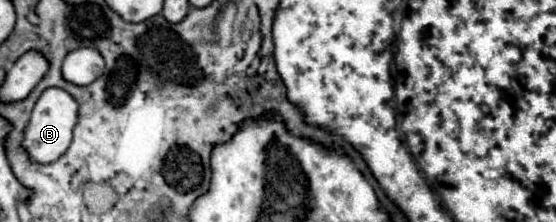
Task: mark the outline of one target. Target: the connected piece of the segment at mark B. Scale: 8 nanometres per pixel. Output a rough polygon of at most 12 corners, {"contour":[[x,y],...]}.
{"contour":[[42,92],[24,128],[30,162],[50,164],[70,146],[78,102]]}

